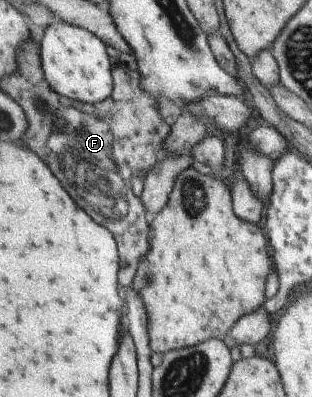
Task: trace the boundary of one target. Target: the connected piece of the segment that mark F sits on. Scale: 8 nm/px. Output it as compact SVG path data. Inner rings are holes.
M32 38L18 49L19 72L27 79L27 83L23 83L21 105L27 109L30 122L30 129L21 137L21 143L37 153L45 165L51 165L53 175L65 189L71 189L82 209L114 234L121 263L120 285L133 288L141 261L150 253L150 217L143 197L135 193L135 177L145 179L159 163L172 127L163 119L163 109L159 109L157 97L143 88L142 74L135 65L115 65L114 93L108 100L92 105L68 99L49 86L42 69L41 53L41 43Z

